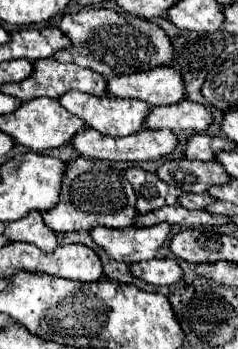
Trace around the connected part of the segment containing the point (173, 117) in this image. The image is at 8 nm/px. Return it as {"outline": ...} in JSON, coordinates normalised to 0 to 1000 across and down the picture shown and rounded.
{"outline":[[[769,287],[744,298],[634,309],[601,350],[601,367],[634,367],[634,372],[702,367],[744,384],[761,372],[853,378],[878,367],[878,355],[887,355],[887,321],[853,298]]]}

